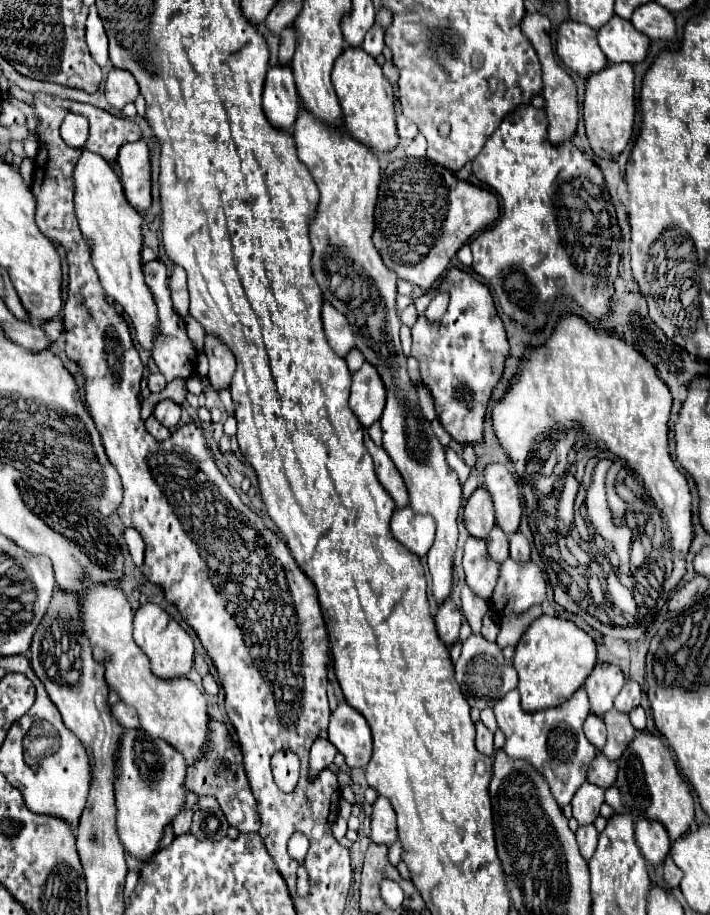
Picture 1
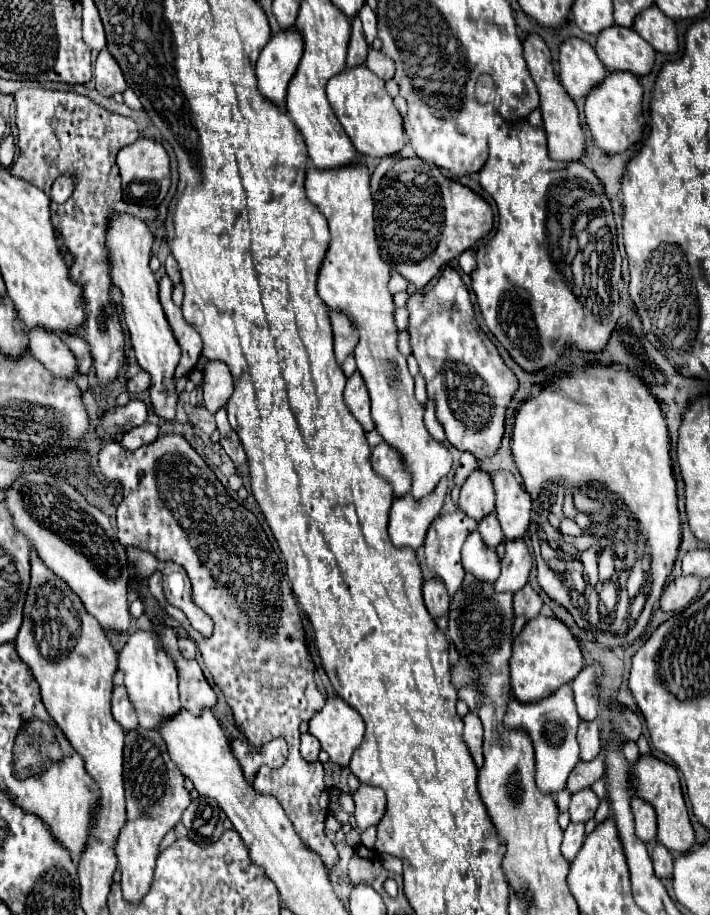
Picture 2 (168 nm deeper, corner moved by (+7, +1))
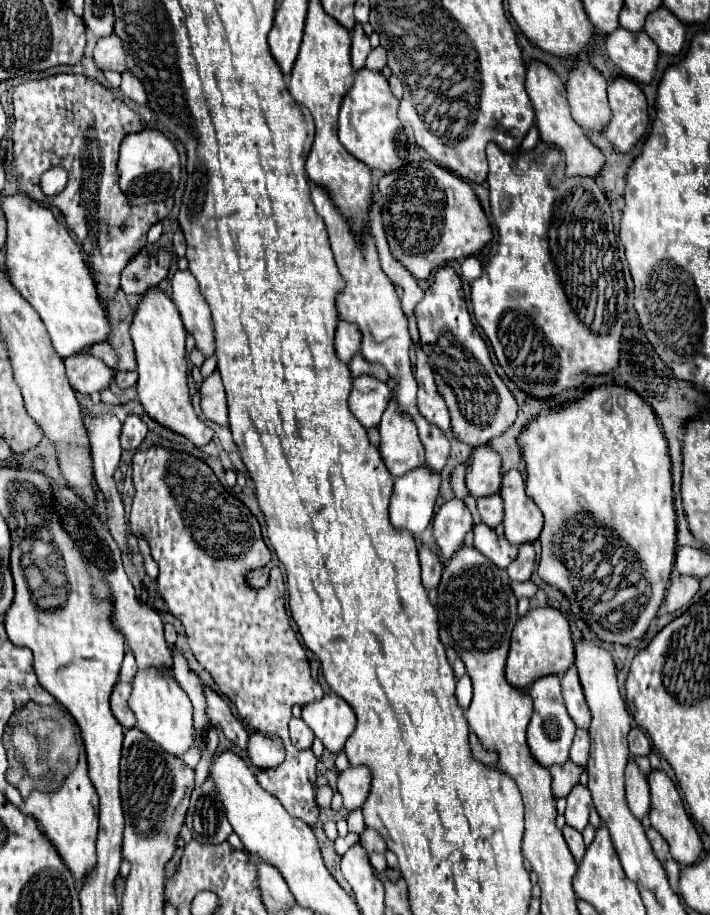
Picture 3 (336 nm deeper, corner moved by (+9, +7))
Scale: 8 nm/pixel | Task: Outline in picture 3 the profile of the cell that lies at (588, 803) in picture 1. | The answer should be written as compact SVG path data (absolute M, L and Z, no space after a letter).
M578 784L568 796L566 796L568 804L566 804L566 824L576 828L578 832L584 830L584 826L588 824L588 814L590 814L590 808L592 808L592 796L590 796L590 790L582 784Z

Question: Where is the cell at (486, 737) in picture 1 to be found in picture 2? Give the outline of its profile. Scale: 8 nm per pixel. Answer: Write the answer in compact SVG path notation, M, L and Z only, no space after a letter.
M470 712L464 718L464 742L466 742L466 746L468 746L478 768L484 762L484 758L482 758L482 734L484 734L484 730L482 730L480 718L474 712Z

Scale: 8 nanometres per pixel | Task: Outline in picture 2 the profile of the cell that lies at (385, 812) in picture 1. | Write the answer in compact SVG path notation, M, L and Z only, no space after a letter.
M360 784L358 790L352 792L352 798L356 804L356 810L352 814L356 828L360 832L364 832L368 826L376 826L378 818L382 818L384 802L386 802L382 788Z

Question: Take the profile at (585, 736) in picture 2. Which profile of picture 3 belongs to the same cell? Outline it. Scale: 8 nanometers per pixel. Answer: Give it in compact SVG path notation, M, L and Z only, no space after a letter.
M578 728L574 736L574 744L570 748L570 760L574 760L578 766L586 766L588 762L588 752L590 752L590 738L588 730Z

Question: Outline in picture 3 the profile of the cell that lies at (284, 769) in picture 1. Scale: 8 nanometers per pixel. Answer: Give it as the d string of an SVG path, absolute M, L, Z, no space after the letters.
M260 732L250 734L246 754L250 762L258 768L272 768L284 762L284 744L276 736L266 736Z

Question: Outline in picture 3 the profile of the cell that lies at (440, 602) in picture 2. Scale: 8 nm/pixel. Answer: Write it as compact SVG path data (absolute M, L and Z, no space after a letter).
M420 548L420 566L422 566L422 584L426 590L432 590L440 584L442 572L444 572L444 564L440 562L440 558L428 550L428 548Z

